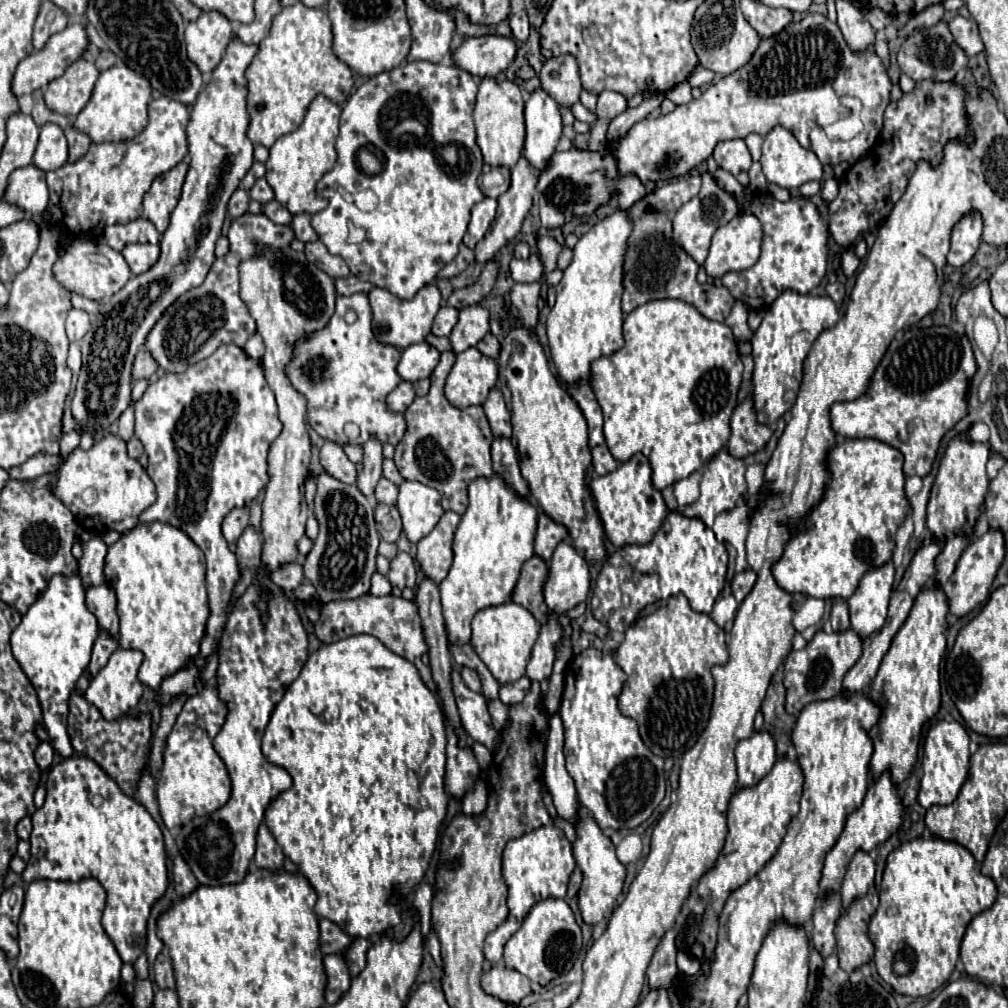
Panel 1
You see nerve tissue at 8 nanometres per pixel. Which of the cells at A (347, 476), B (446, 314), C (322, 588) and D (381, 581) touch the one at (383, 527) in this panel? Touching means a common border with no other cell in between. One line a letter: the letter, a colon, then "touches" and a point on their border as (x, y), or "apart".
A: apart
B: apart
C: touches (375, 522)
D: apart

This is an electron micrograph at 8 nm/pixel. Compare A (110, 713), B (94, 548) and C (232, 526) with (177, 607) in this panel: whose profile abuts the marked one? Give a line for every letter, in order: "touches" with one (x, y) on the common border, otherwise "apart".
A: touches (139, 666)
B: touches (105, 562)
C: apart

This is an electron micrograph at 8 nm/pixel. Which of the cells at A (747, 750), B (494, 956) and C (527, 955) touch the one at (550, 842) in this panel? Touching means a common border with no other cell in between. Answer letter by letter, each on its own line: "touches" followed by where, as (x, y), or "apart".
A: apart
B: touches (515, 917)
C: touches (540, 901)

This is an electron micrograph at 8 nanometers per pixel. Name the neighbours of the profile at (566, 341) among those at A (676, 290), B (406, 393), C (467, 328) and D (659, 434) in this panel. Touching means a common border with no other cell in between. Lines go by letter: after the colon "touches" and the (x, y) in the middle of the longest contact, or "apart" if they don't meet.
A: touches (623, 262)
B: apart
C: apart
D: touches (613, 352)

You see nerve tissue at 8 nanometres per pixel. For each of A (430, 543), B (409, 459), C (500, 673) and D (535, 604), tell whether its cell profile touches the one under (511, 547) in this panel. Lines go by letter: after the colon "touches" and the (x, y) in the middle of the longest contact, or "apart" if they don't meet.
A: touches (452, 550)
B: touches (467, 490)
C: touches (478, 611)
D: touches (519, 574)

